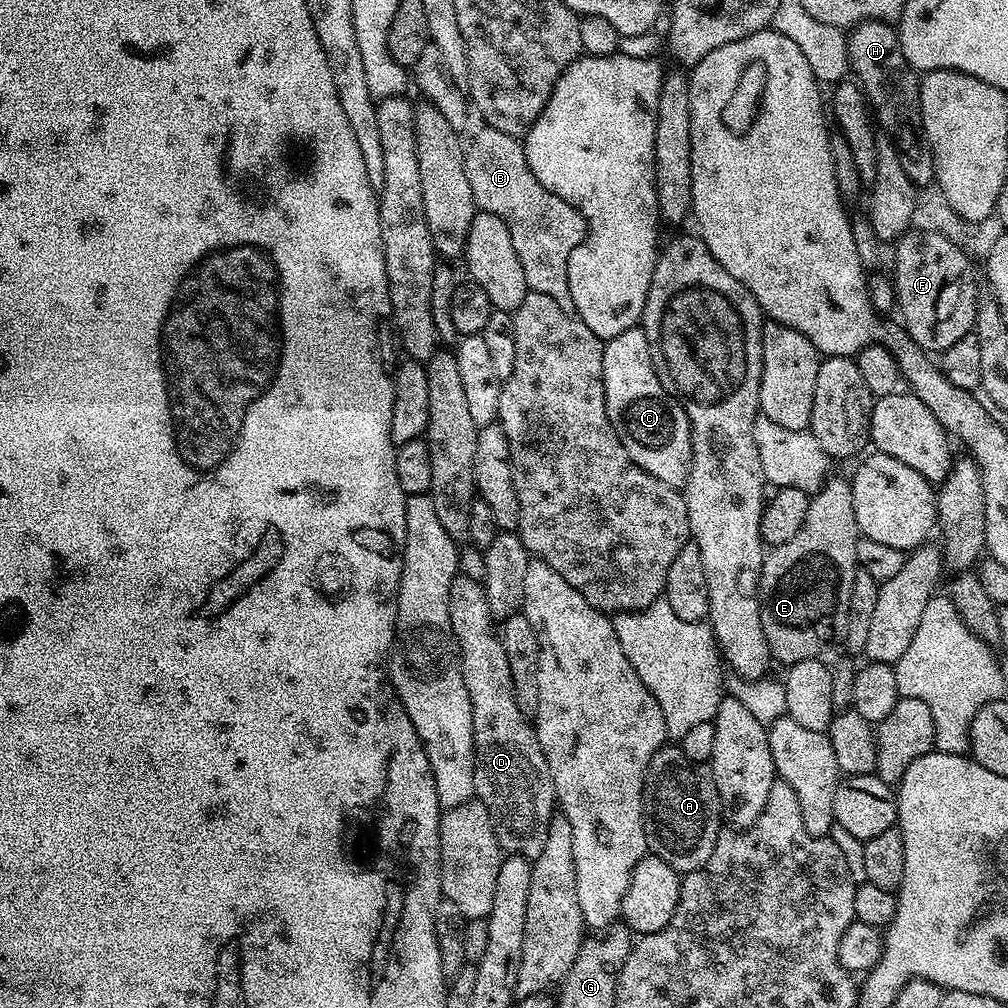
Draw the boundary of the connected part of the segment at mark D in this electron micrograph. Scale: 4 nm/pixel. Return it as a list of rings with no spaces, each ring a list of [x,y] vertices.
[[[457,574],[454,582],[450,582],[450,626],[454,630],[456,645],[460,648],[462,678],[466,682],[466,690],[470,694],[470,706],[474,714],[474,746],[476,747],[476,765],[474,766],[475,799],[481,800],[486,806],[486,810],[492,819],[494,834],[498,838],[501,849],[513,856],[525,856],[528,860],[536,860],[538,854],[542,854],[542,846],[546,846],[546,830],[548,829],[548,824],[552,821],[554,813],[557,811],[558,801],[556,799],[556,791],[554,790],[554,782],[550,778],[550,766],[546,762],[546,754],[542,754],[542,746],[536,737],[536,729],[533,721],[529,717],[524,716],[522,710],[518,710],[518,702],[514,698],[514,682],[510,678],[510,666],[506,663],[506,650],[502,650],[502,642],[500,641],[497,629],[494,627],[494,617],[490,606],[486,602],[484,585],[481,581]]]

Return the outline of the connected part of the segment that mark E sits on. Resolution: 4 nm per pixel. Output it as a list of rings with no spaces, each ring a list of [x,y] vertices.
[[[833,475],[824,481],[820,491],[815,493],[808,501],[808,509],[806,510],[806,519],[802,522],[798,534],[794,534],[794,538],[790,538],[790,542],[782,542],[767,549],[764,557],[764,565],[760,571],[760,613],[762,614],[762,630],[766,630],[766,642],[770,646],[770,654],[773,661],[778,665],[787,666],[789,664],[797,664],[803,660],[815,660],[821,655],[823,648],[828,648],[832,643],[843,641],[846,634],[846,622],[850,618],[850,590],[854,590],[854,578],[858,561],[856,559],[856,542],[861,539],[860,528],[856,525],[856,515],[854,514],[854,498],[852,497],[852,485],[847,479],[844,480],[840,476]]]

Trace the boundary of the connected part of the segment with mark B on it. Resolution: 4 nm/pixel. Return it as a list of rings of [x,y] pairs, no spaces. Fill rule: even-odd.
[[[487,126],[480,129],[472,136],[472,141],[467,141],[464,149],[466,158],[466,178],[470,178],[470,190],[474,190],[474,202],[477,209],[490,214],[498,214],[502,222],[506,222],[506,230],[510,230],[510,238],[514,242],[514,251],[518,253],[518,262],[522,262],[522,271],[526,274],[529,289],[538,294],[546,294],[546,298],[554,298],[566,314],[576,315],[574,298],[570,298],[570,282],[568,281],[568,263],[570,254],[580,245],[588,235],[588,222],[583,214],[570,202],[558,198],[530,170],[526,162],[523,143],[510,134],[502,134],[502,130],[494,130]]]

